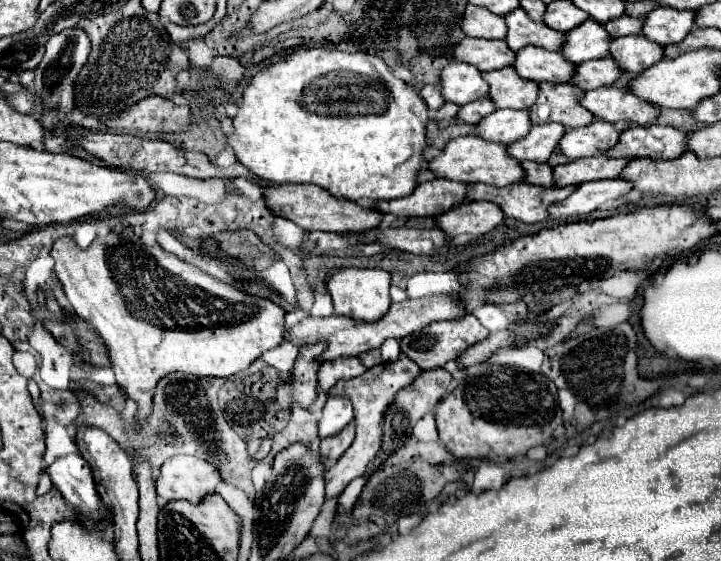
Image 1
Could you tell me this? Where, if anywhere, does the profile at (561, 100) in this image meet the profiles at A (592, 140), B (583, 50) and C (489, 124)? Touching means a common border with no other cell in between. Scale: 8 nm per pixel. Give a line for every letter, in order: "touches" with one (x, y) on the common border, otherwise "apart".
A: touches (581, 126)
B: apart
C: touches (530, 117)

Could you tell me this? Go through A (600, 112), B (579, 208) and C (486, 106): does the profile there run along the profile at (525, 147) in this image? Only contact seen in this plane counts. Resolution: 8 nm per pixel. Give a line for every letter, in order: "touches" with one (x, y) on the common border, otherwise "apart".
A: apart
B: apart
C: apart

